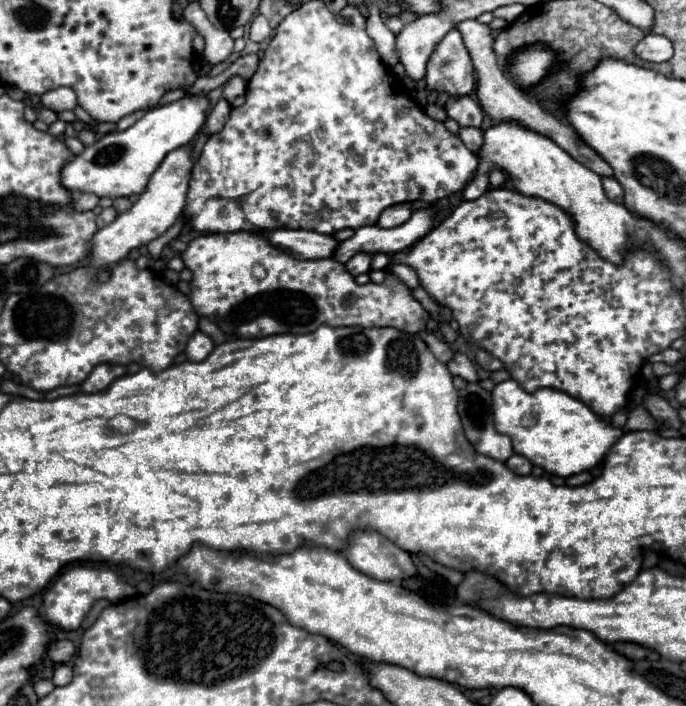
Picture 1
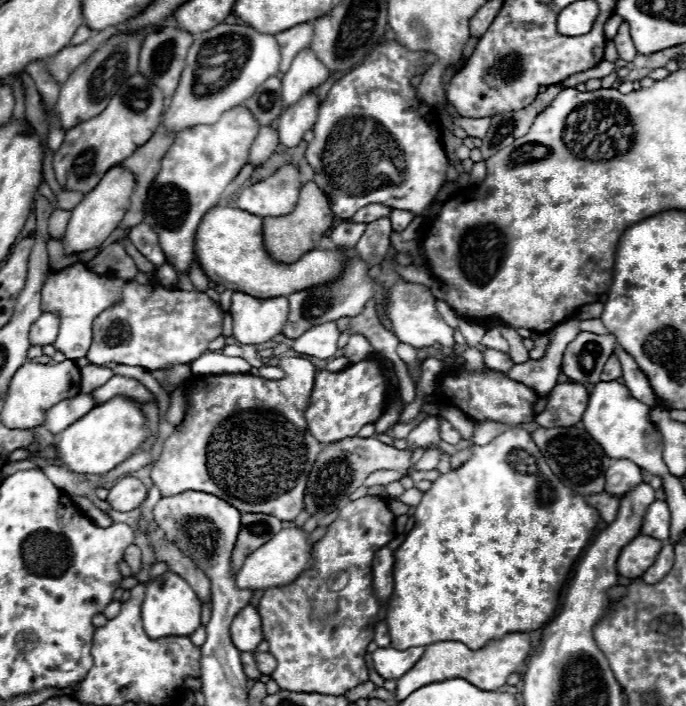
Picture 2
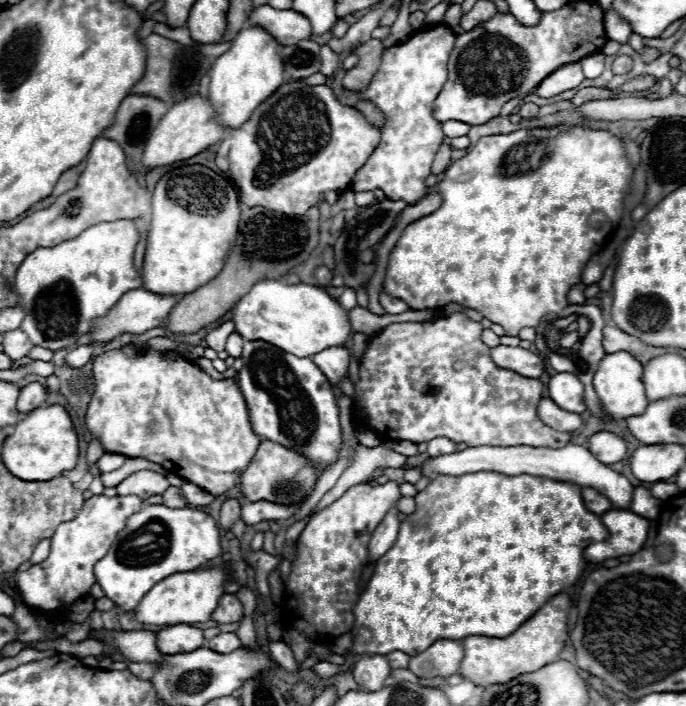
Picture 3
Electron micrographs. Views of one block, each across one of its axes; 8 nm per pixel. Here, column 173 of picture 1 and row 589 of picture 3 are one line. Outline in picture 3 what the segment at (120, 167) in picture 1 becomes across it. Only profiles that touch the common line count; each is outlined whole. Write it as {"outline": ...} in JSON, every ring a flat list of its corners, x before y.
{"outline":[[154,504,128,518,126,528,116,536,108,554,96,562,94,574,106,598,124,612,134,612,154,584,172,574,196,570,208,560,220,556,220,552,220,528,210,514,188,506,174,510]]}

